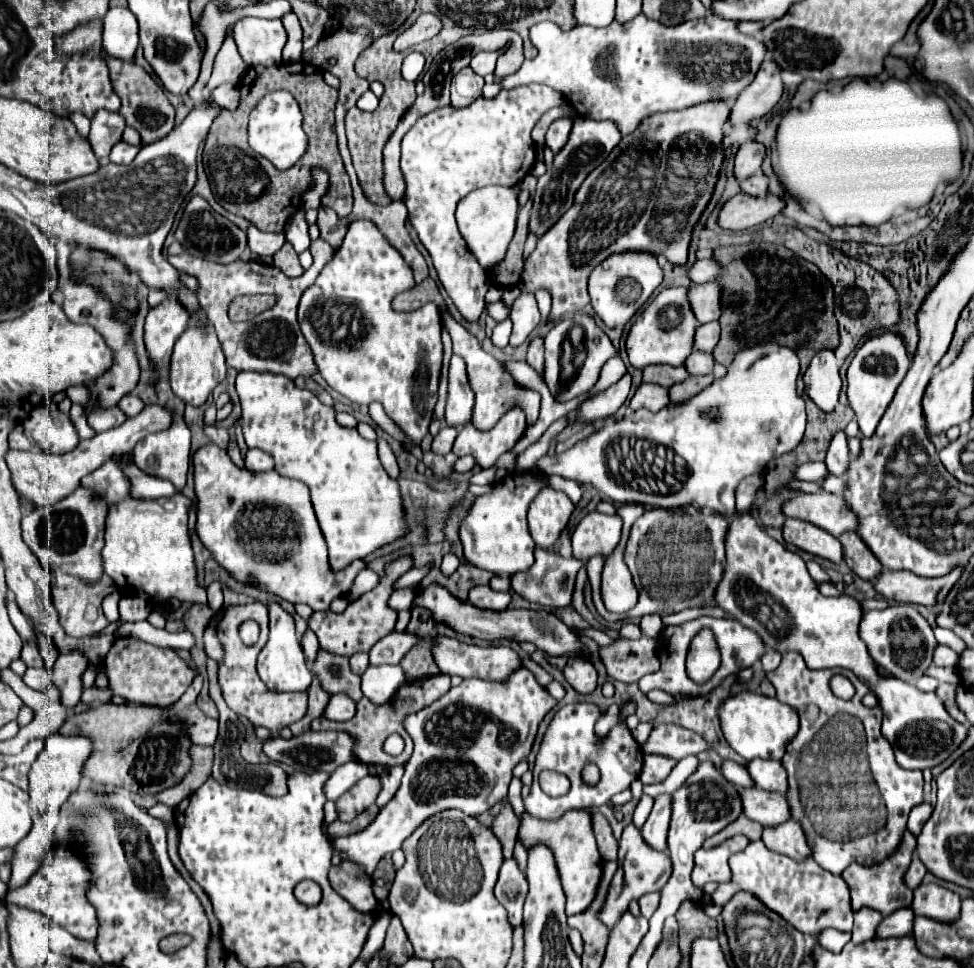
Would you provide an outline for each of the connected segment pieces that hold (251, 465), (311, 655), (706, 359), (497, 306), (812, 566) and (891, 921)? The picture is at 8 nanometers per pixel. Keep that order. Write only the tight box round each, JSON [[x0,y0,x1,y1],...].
[[244,450,274,472],[302,632,320,662],[684,350,714,376],[485,300,511,322],[806,561,831,582],[878,908,914,938]]

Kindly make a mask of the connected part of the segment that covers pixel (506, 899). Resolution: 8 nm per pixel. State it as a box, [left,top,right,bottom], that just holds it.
[496,858,528,926]

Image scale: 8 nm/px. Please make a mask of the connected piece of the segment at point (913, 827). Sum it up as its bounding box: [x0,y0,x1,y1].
[908,802,932,836]

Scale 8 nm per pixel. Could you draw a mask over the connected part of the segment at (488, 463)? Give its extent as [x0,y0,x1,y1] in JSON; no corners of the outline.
[452,406,526,468]

